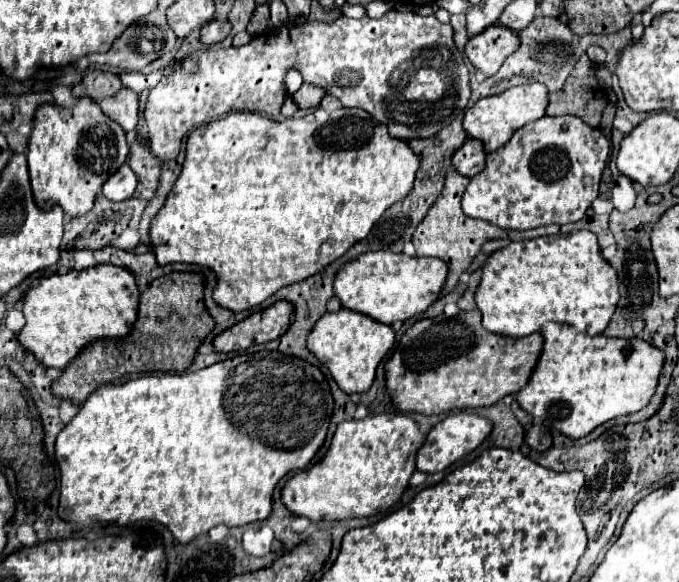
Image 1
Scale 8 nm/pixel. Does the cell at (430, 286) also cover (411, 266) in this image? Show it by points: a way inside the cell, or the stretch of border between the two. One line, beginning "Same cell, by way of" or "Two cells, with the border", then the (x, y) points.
Same cell, by way of (414, 282)

